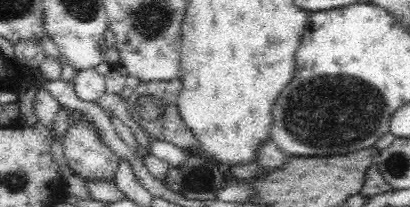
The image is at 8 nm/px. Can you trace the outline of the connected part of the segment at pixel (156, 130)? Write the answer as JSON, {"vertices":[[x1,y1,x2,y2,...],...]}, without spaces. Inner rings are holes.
{"vertices":[[180,77,174,78,169,82,155,81,148,83,139,83,131,96,126,100,127,111,137,125,141,126,149,139,153,141,165,141,171,143,183,151,191,149,193,144,197,144,197,139,193,135,185,122,179,115,179,108,177,107,177,98,182,89,182,80]]}

